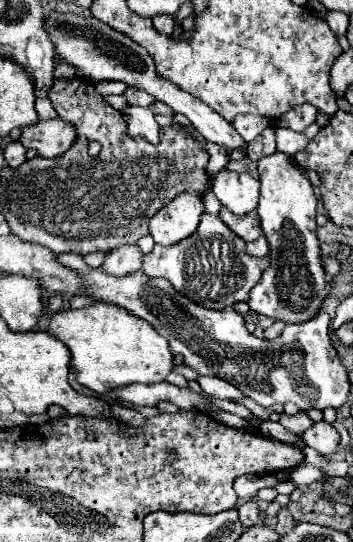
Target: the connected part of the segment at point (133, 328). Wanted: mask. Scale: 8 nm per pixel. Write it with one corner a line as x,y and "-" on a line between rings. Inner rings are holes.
92,302
88,308
56,312
50,318
48,332
62,340
70,352
70,366
80,386
94,394
124,388
128,384
156,384
166,380
174,368
174,354
168,340
160,336
148,322
124,312
116,304

